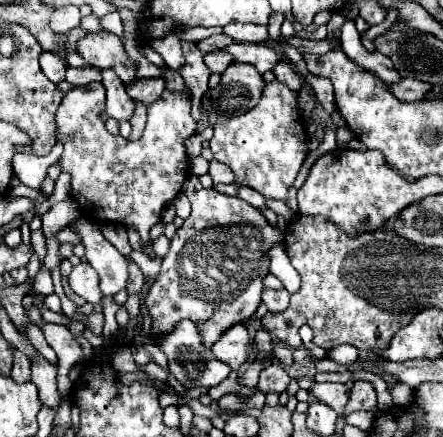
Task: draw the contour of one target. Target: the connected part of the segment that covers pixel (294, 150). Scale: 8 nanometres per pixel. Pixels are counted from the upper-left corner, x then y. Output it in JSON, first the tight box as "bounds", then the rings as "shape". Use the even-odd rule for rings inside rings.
{"bounds":[201,79,307,201],"shape":[[[277,79],[271,83],[265,83],[259,103],[245,115],[219,117],[209,109],[207,95],[201,99],[203,107],[207,109],[209,123],[215,131],[209,141],[213,159],[217,159],[219,163],[225,163],[233,171],[237,185],[251,187],[267,199],[287,201],[289,187],[293,185],[301,169],[301,163],[307,155],[305,125],[297,107],[297,99],[299,99],[299,93],[289,89]]]}

